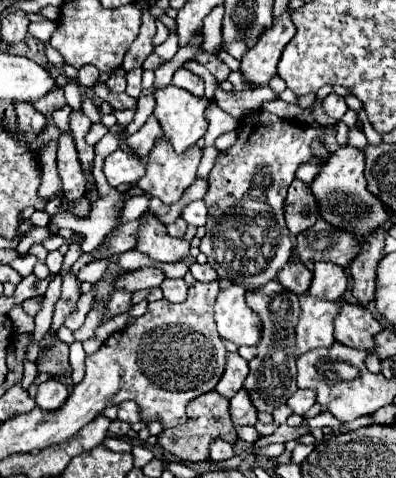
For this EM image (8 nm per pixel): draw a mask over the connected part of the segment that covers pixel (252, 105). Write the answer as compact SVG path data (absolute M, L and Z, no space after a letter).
M266 86L266 88L256 88L256 90L246 90L246 92L224 92L224 90L216 90L216 100L220 104L220 108L228 114L232 114L234 118L242 118L250 112L258 112L260 104L266 100L276 100L278 96L274 96L274 92Z

